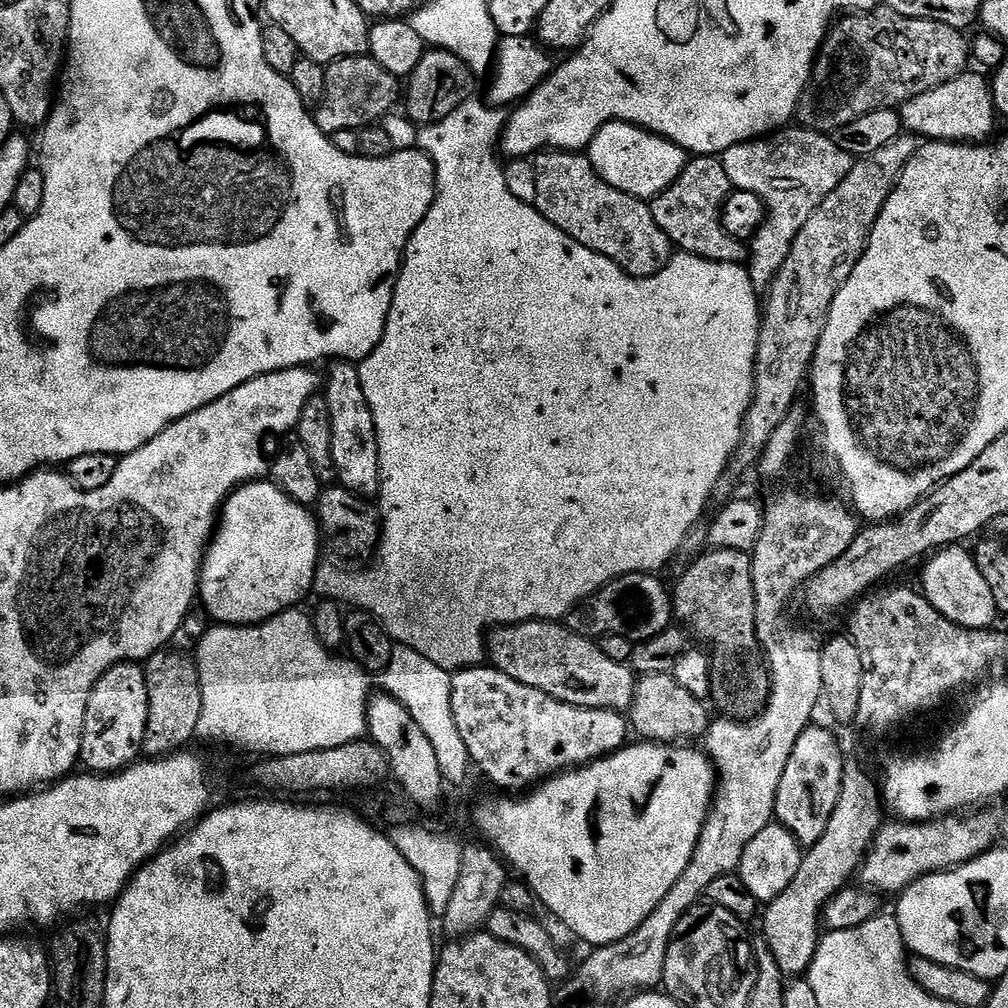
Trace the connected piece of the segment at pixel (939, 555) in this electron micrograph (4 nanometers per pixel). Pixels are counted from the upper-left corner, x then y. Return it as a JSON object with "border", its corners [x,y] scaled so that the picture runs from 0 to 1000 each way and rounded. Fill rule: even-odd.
{"border":[[[941,542],[930,547],[921,558],[917,563],[915,586],[927,605],[959,623],[984,623],[987,620],[990,608],[986,589],[982,589],[982,581],[978,573],[974,573],[974,565],[970,565],[968,553],[961,545],[959,548],[956,542]]]}

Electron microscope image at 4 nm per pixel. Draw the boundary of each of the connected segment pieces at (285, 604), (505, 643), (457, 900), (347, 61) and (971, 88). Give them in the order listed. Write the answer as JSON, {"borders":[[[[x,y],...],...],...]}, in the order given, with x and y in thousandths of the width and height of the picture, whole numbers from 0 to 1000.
{"borders":[[[[266,474],[249,476],[226,491],[217,509],[216,523],[210,533],[210,539],[202,550],[196,588],[197,598],[202,598],[201,606],[215,620],[260,619],[264,615],[271,615],[277,607],[293,604],[297,600],[294,598],[310,587],[313,562],[319,556],[319,524],[314,513],[306,508],[309,507],[303,501],[297,500],[291,492],[284,491],[277,480],[270,479]]],[[[520,615],[517,619],[502,619],[487,624],[482,635],[482,651],[487,662],[510,673],[510,677],[518,677],[518,681],[530,681],[530,685],[538,685],[538,688],[554,692],[554,696],[562,696],[565,700],[622,707],[630,690],[632,668],[628,667],[623,659],[614,659],[609,657],[609,653],[601,653],[594,638],[586,630],[570,622],[559,623],[558,620],[559,618],[551,615]]],[[[479,835],[461,836],[458,840],[458,859],[446,899],[442,899],[438,916],[448,931],[463,929],[483,918],[486,907],[496,897],[496,888],[506,872],[505,862],[485,838]]],[[[367,54],[332,60],[323,66],[323,93],[313,108],[313,124],[322,133],[335,129],[356,129],[380,120],[399,99],[399,83],[391,73],[379,69]]],[[[961,69],[931,85],[927,89],[919,89],[919,93],[911,93],[893,104],[894,124],[902,132],[921,141],[976,141],[988,127],[990,112],[984,96],[984,84],[979,74],[971,70]]]]}

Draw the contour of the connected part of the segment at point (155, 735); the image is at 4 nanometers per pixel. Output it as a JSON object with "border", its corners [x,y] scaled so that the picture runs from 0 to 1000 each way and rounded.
{"border":[[[160,645],[147,652],[142,664],[149,692],[142,749],[158,752],[186,743],[189,739],[187,737],[195,733],[196,712],[200,712],[200,685],[193,654],[185,647]]]}

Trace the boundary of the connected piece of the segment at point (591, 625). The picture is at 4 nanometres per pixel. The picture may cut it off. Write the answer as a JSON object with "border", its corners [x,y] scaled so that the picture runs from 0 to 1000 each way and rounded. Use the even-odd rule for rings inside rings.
{"border":[[[626,567],[612,571],[594,587],[583,592],[577,603],[579,608],[575,611],[574,622],[591,633],[608,627],[628,637],[644,635],[649,633],[649,629],[657,629],[657,625],[668,622],[669,608],[664,580],[659,580],[655,573],[646,567]]]}

